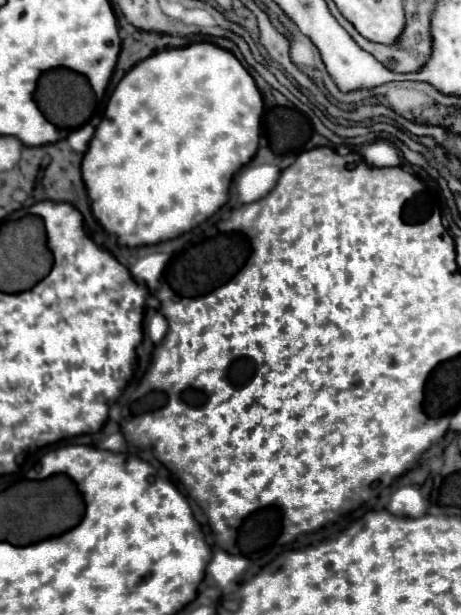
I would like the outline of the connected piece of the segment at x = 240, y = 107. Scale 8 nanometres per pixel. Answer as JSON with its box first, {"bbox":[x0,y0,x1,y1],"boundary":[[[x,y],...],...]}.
{"bbox":[83,42,263,246],"boundary":[[[197,42],[185,48],[171,48],[157,52],[145,60],[141,60],[137,66],[133,66],[117,84],[115,92],[109,98],[107,110],[105,110],[107,120],[103,120],[89,142],[89,148],[83,158],[83,180],[89,192],[89,198],[93,200],[91,210],[95,218],[101,222],[101,226],[115,234],[119,238],[119,244],[123,246],[145,246],[145,244],[157,244],[163,240],[177,238],[185,232],[189,232],[193,226],[215,214],[227,200],[229,200],[229,186],[233,180],[233,174],[247,164],[257,148],[259,148],[259,126],[261,126],[261,116],[263,116],[263,96],[253,80],[253,76],[247,72],[247,68],[235,58],[233,52],[223,50],[211,42]]]}

